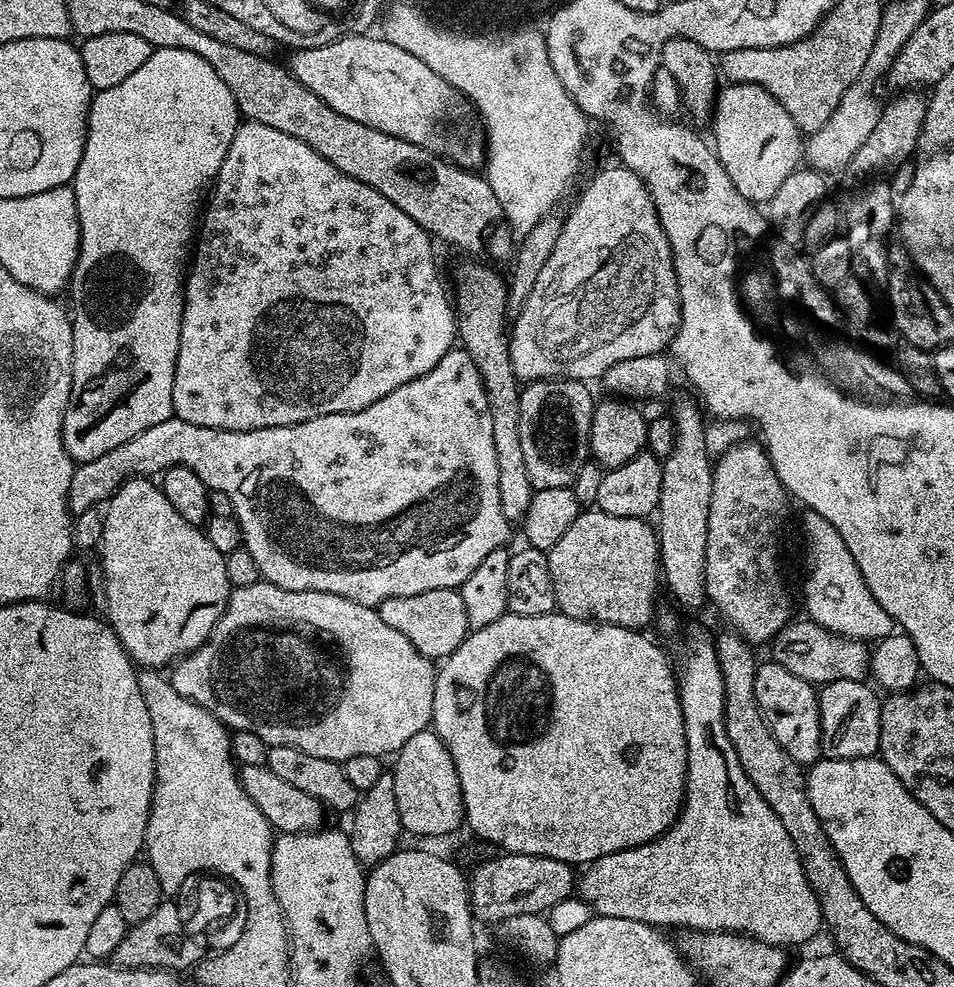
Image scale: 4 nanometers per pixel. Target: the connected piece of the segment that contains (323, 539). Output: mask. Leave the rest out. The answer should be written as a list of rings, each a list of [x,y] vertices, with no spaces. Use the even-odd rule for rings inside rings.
[[[453,347],[452,351],[434,366],[422,378],[414,378],[406,382],[406,386],[398,386],[398,390],[390,390],[386,398],[378,398],[370,406],[357,412],[342,414],[326,414],[318,418],[310,418],[301,424],[290,426],[274,426],[262,430],[218,430],[206,426],[196,426],[173,416],[166,422],[150,426],[135,438],[130,438],[114,450],[107,451],[101,458],[77,463],[72,469],[70,490],[68,491],[68,510],[73,514],[88,512],[95,504],[103,505],[111,500],[119,488],[127,480],[136,478],[152,478],[162,474],[174,465],[184,465],[214,492],[226,494],[232,503],[232,514],[240,527],[242,547],[254,558],[261,577],[274,586],[282,586],[282,590],[318,590],[326,594],[338,594],[342,598],[350,598],[350,602],[358,602],[367,608],[376,608],[386,598],[402,598],[410,594],[426,594],[426,590],[442,590],[443,588],[459,589],[460,585],[474,574],[474,569],[482,563],[482,558],[494,550],[505,547],[509,542],[508,528],[510,522],[502,514],[502,502],[498,502],[498,454],[494,454],[494,425],[490,422],[490,406],[486,398],[486,390],[482,378],[478,374],[478,366],[465,352],[463,347]],[[464,480],[464,500],[428,500],[431,496],[440,496],[448,492],[452,484],[460,484]]]

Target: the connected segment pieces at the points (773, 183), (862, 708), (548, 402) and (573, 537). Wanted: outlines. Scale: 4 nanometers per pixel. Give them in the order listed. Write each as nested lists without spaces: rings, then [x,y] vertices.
[[[725,83],[716,97],[711,124],[716,157],[722,162],[726,174],[730,174],[730,182],[734,182],[742,198],[753,202],[771,200],[774,190],[778,190],[801,163],[800,127],[762,86]]]
[[[839,680],[823,685],[818,692],[820,754],[826,760],[853,760],[879,753],[881,697],[864,680]]]
[[[553,378],[533,380],[523,385],[520,393],[520,433],[522,434],[522,455],[526,461],[526,474],[530,474],[533,489],[571,488],[578,470],[589,459],[588,435],[591,432],[594,399],[587,383],[583,380]]]
[[[599,510],[581,511],[580,516],[574,518],[570,530],[566,530],[566,534],[562,534],[562,538],[558,538],[558,542],[554,542],[554,546],[547,551],[550,578],[554,582],[557,609],[566,616],[573,616],[576,620],[595,620],[598,624],[613,624],[614,626],[634,628],[637,630],[647,629],[647,624],[650,623],[651,620],[654,620],[658,612],[658,607],[656,608],[656,580],[658,584],[662,576],[658,532],[653,525],[651,528],[648,523],[649,521],[644,518],[618,518],[618,514],[606,514]]]

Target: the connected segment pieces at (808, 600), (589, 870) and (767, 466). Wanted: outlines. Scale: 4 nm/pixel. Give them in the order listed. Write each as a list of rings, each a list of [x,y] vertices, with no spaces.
[[[805,511],[804,515],[804,564],[808,567],[808,573],[804,576],[804,608],[807,619],[821,624],[827,632],[836,632],[839,636],[848,636],[851,640],[862,640],[865,642],[877,642],[883,640],[894,632],[894,621],[882,606],[870,594],[862,574],[858,570],[858,562],[846,550],[846,542],[842,542],[842,534],[822,518],[822,514]]]
[[[688,632],[680,644],[680,668],[678,664],[678,691],[682,718],[686,730],[686,774],[684,775],[684,805],[676,823],[666,829],[658,838],[646,842],[642,846],[634,846],[626,850],[618,850],[614,854],[606,854],[598,858],[593,864],[587,865],[578,876],[578,896],[589,905],[597,916],[606,918],[630,918],[634,922],[646,922],[661,930],[676,928],[675,930],[691,930],[693,932],[735,932],[745,936],[755,936],[757,940],[767,944],[804,944],[819,928],[822,928],[822,917],[818,898],[802,870],[802,862],[798,862],[798,850],[794,850],[794,842],[790,842],[790,834],[786,834],[786,826],[778,819],[778,814],[766,806],[766,798],[758,794],[754,782],[746,778],[746,770],[742,770],[742,762],[738,762],[738,754],[734,746],[730,746],[730,738],[726,734],[724,721],[724,679],[720,670],[720,659],[716,654],[713,637],[704,632]]]
[[[741,442],[726,449],[718,456],[712,469],[712,493],[710,494],[710,514],[708,515],[708,529],[706,530],[706,566],[704,567],[704,595],[709,605],[713,604],[718,611],[724,615],[724,620],[729,629],[741,636],[753,646],[759,644],[767,645],[772,639],[783,630],[793,619],[792,596],[788,593],[788,588],[784,585],[784,580],[780,577],[780,560],[776,557],[776,527],[780,524],[780,519],[784,516],[784,507],[790,503],[789,497],[784,491],[782,482],[778,474],[774,474],[774,466],[770,462],[768,453],[763,443]]]

